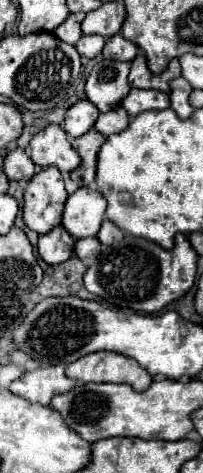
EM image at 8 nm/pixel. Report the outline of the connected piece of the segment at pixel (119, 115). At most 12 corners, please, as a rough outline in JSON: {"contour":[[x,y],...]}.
{"contour":[[122,106],[104,112],[96,130],[104,136],[122,132],[130,124]]}

